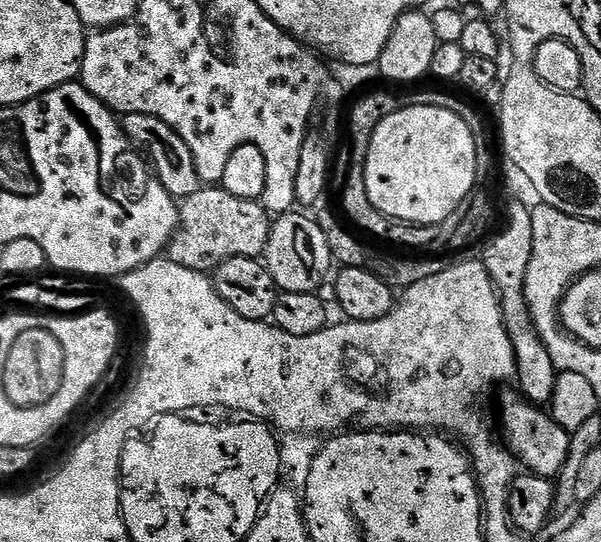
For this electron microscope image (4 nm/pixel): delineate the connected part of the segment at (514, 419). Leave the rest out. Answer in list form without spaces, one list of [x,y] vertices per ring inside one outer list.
[[[519,390],[508,391],[500,399],[500,423],[504,426],[503,442],[509,451],[524,463],[531,474],[540,478],[555,480],[568,460],[572,436],[562,425],[552,420],[543,406],[524,398]]]

